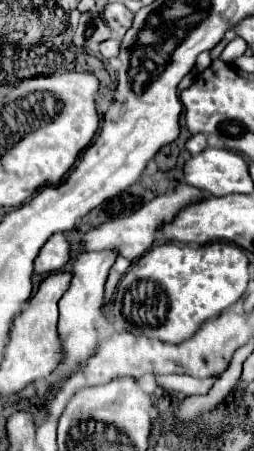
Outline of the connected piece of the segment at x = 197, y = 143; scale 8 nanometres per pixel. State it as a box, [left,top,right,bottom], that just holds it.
[185,133,207,156]

